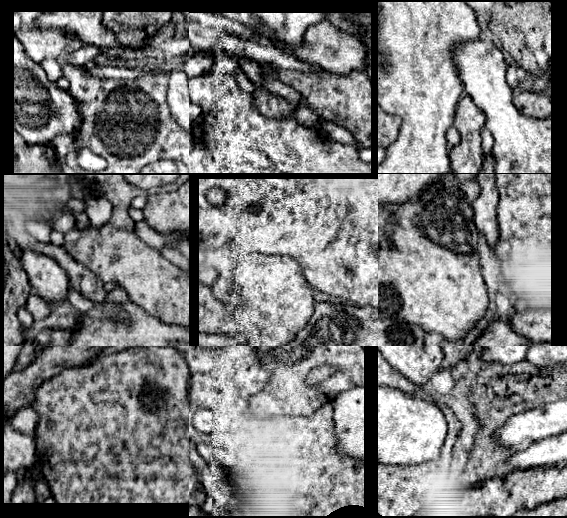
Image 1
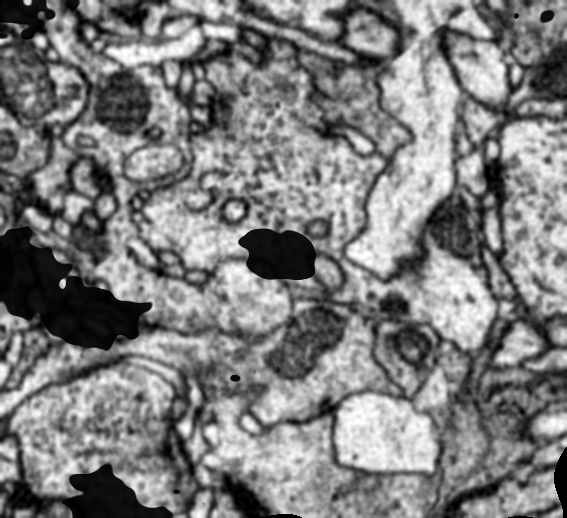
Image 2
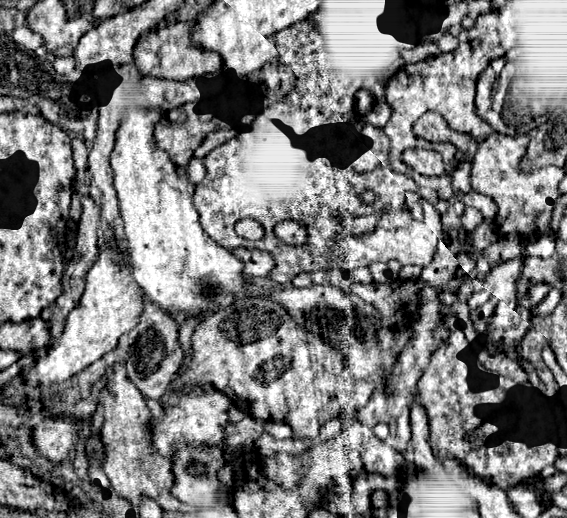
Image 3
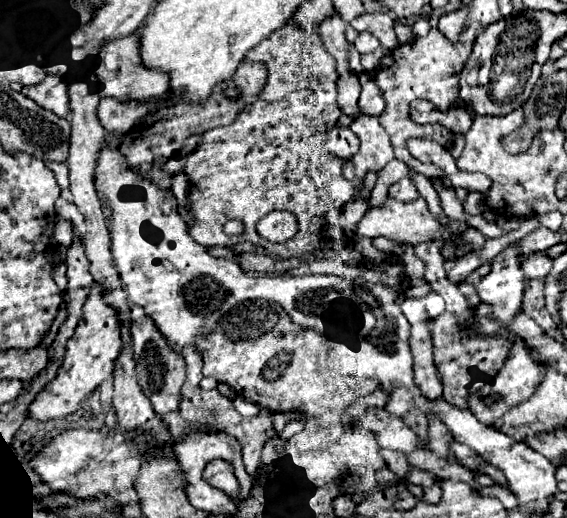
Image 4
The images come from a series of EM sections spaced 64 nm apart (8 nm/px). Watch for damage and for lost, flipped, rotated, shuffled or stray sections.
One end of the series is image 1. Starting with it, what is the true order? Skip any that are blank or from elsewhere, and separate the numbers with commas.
1, 2, 3, 4

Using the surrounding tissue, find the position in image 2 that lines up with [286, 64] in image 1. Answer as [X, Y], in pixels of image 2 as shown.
[303, 45]

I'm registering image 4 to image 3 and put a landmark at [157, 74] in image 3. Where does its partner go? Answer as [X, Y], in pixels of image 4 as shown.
[123, 88]

